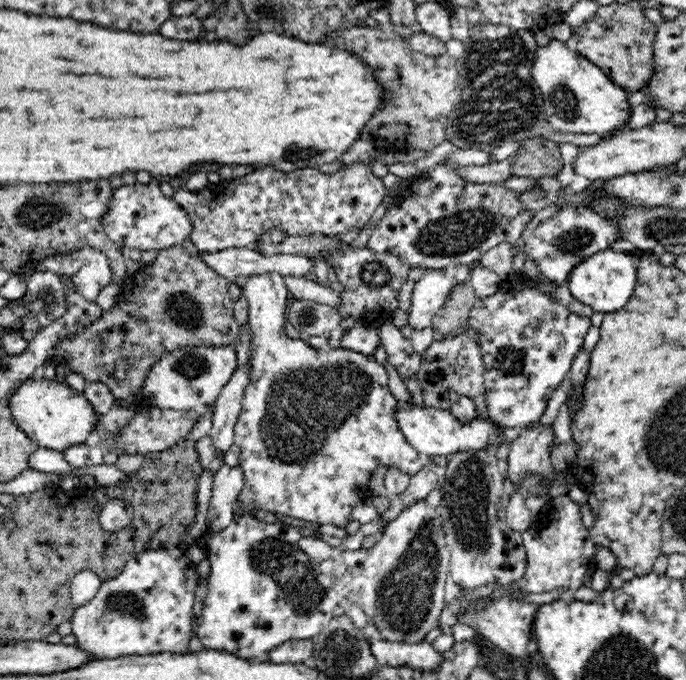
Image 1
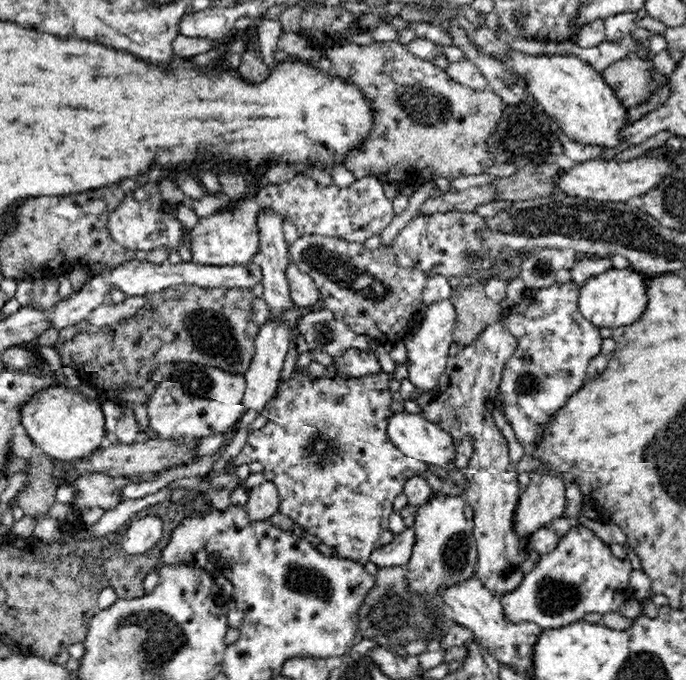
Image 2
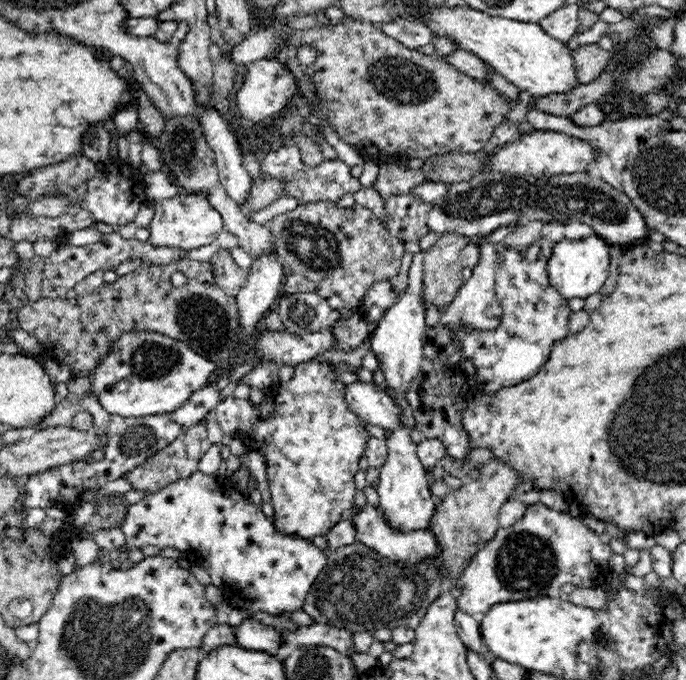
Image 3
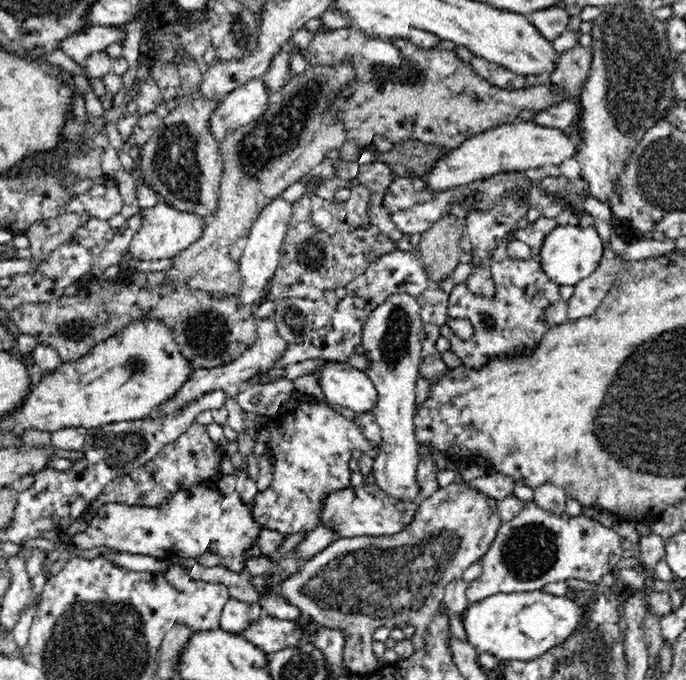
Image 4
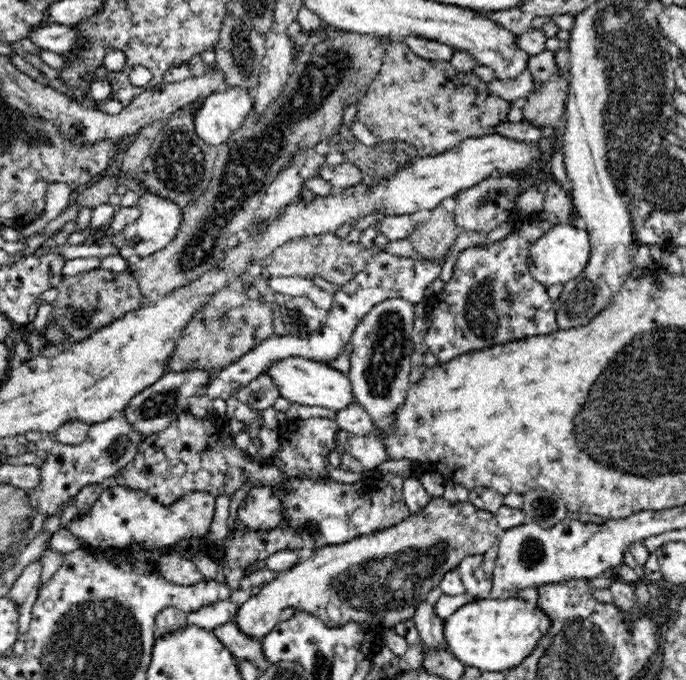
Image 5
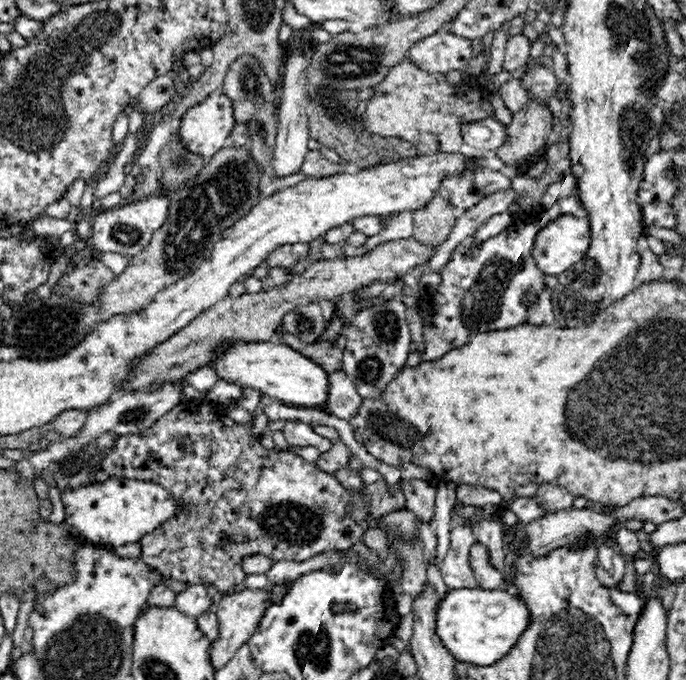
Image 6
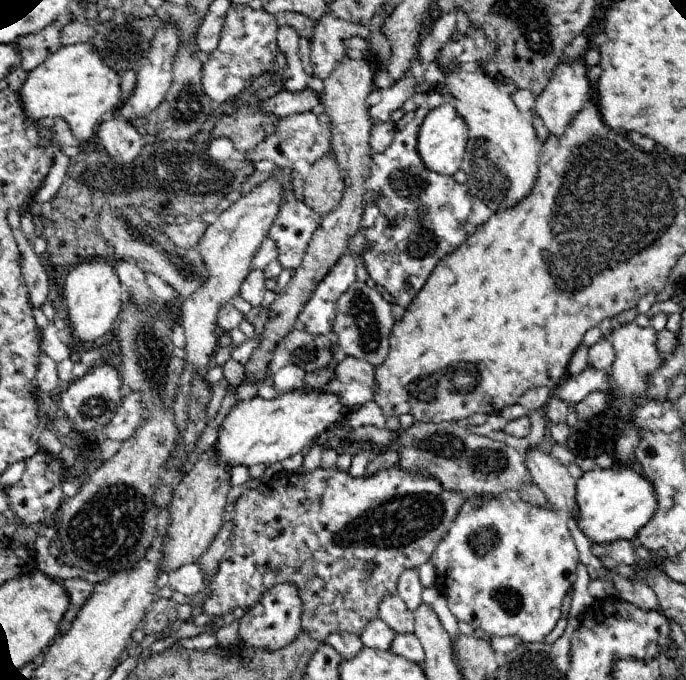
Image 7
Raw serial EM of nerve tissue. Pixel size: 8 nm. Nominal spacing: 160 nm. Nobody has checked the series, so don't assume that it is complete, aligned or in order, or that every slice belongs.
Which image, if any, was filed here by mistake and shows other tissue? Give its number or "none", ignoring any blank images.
none

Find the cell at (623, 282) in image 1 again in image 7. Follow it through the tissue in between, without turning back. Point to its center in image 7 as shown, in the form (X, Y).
(444, 133)

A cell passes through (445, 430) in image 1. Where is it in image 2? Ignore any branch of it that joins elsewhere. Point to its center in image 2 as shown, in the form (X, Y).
(422, 441)

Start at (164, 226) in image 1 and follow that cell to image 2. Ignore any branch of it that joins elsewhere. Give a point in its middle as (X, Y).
(143, 222)

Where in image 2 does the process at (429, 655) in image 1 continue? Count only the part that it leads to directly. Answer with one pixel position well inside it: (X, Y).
(409, 670)

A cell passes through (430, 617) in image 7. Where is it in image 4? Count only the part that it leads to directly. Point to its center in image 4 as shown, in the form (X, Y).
(357, 585)

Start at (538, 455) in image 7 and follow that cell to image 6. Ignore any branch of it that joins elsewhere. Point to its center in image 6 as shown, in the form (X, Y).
(436, 668)

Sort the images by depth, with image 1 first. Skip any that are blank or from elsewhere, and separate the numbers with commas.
1, 2, 3, 4, 5, 6, 7

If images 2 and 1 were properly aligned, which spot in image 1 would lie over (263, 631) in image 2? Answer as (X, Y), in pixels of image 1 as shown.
(234, 609)

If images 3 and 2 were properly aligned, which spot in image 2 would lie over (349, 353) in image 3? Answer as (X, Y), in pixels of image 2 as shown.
(369, 375)

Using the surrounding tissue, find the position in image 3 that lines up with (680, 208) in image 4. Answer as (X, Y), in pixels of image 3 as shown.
(677, 214)

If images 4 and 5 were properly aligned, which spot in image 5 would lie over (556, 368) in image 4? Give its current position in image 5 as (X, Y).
(553, 374)

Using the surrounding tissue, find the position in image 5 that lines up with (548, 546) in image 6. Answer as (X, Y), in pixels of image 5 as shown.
(544, 555)

